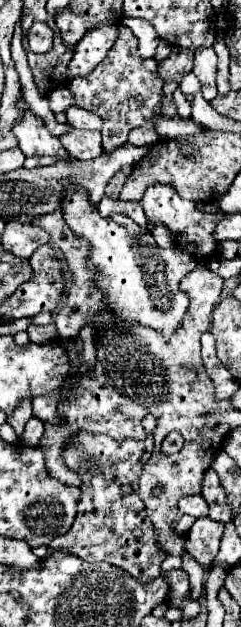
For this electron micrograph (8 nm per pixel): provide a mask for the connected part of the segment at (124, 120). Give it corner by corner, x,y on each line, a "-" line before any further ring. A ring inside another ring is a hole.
120,26
118,42
114,44
114,48
110,48
106,58
92,72
88,72
88,76
76,76
68,82
68,88
74,94
74,104
78,108
96,112
104,120
102,126
104,154
126,144
128,132
138,124
144,124
148,118
158,124
160,138
180,138
180,136
192,136
200,132
200,124
196,124
192,118
184,120
180,116
174,116
166,120
158,114
164,82
158,78
156,66
158,66
156,60
140,58
136,36
130,32
130,28

